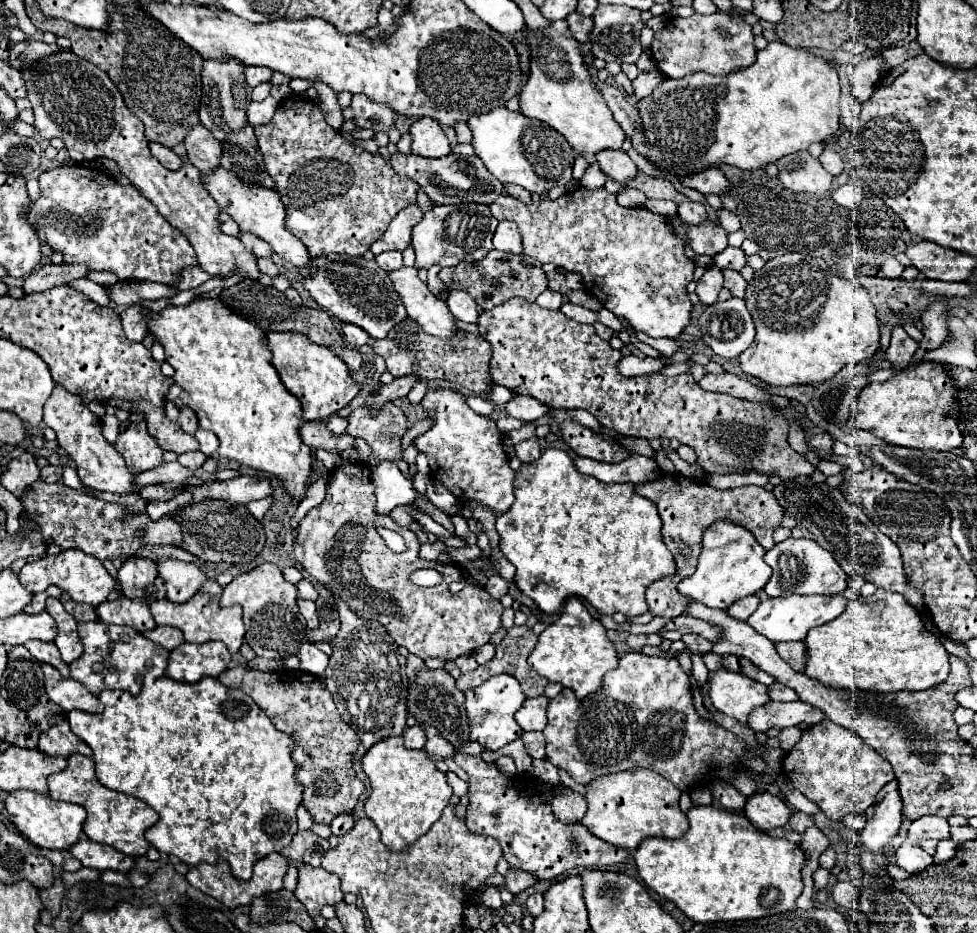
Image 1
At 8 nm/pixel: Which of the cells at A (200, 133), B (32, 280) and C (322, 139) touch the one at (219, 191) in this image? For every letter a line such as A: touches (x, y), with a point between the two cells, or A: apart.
A: touches (211, 170)
B: apart
C: touches (288, 227)

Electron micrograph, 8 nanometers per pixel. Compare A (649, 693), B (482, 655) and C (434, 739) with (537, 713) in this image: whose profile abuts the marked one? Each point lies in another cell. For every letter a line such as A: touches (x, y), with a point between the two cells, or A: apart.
A: touches (546, 714)
B: apart
C: apart

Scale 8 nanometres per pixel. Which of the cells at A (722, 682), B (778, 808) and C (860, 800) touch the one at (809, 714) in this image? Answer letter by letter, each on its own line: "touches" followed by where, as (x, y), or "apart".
A: touches (757, 708)
B: apart
C: touches (817, 722)

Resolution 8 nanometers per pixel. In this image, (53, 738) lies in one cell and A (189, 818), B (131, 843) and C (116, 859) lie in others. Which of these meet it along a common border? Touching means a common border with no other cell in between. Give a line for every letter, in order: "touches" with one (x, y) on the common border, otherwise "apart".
A: touches (79, 737)
B: touches (79, 753)
C: apart

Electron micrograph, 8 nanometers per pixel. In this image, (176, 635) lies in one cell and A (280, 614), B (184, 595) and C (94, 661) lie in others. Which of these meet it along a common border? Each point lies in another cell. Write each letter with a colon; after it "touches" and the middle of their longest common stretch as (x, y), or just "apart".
A: apart
B: apart
C: touches (154, 642)

